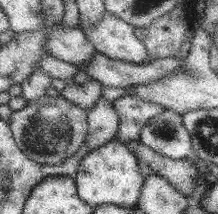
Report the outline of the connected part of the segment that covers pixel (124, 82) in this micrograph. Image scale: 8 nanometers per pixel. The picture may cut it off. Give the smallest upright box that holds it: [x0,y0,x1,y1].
[80,52,183,88]

